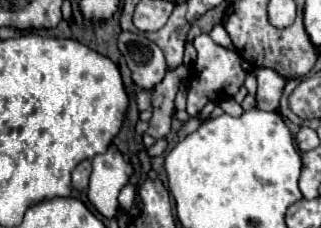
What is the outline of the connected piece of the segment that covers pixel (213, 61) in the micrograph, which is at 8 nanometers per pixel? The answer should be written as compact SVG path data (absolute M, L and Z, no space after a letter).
M201 33L199 37L195 37L193 45L197 49L197 59L191 71L191 79L189 79L189 93L187 93L187 113L189 115L195 115L207 101L219 103L227 97L233 97L243 85L245 75L247 75L245 71L241 71L239 57L233 51L223 49L221 45L213 43L213 39L209 39L207 33Z

